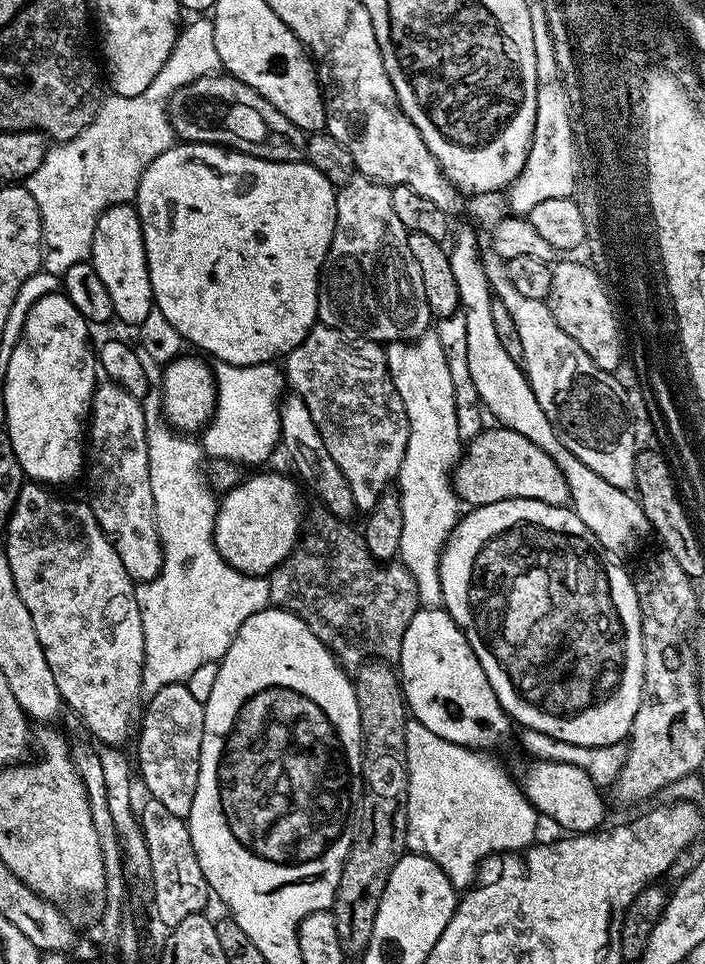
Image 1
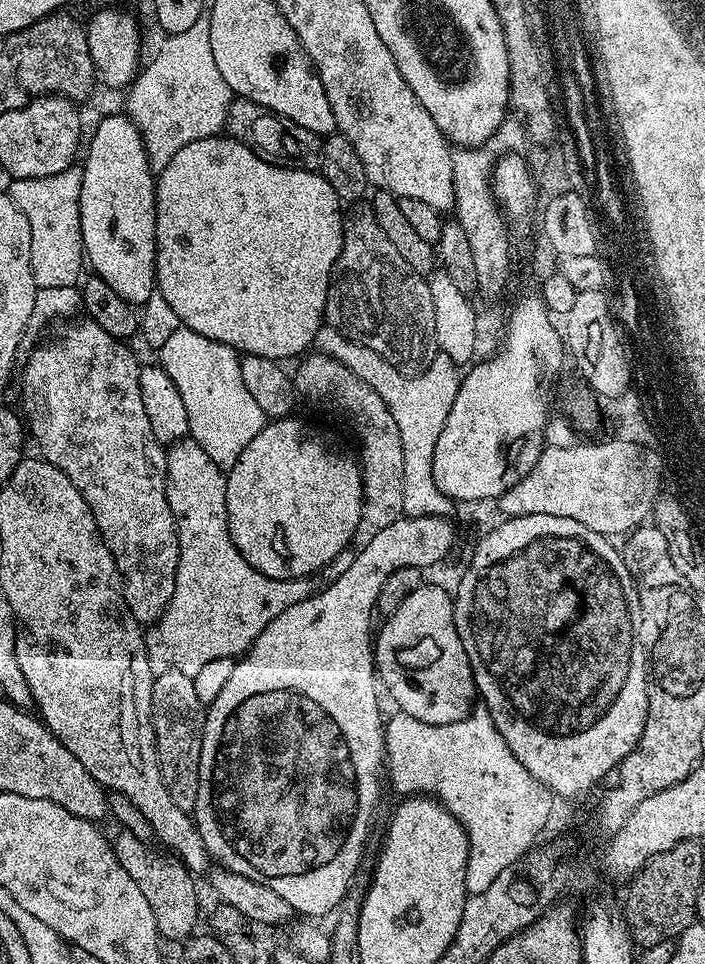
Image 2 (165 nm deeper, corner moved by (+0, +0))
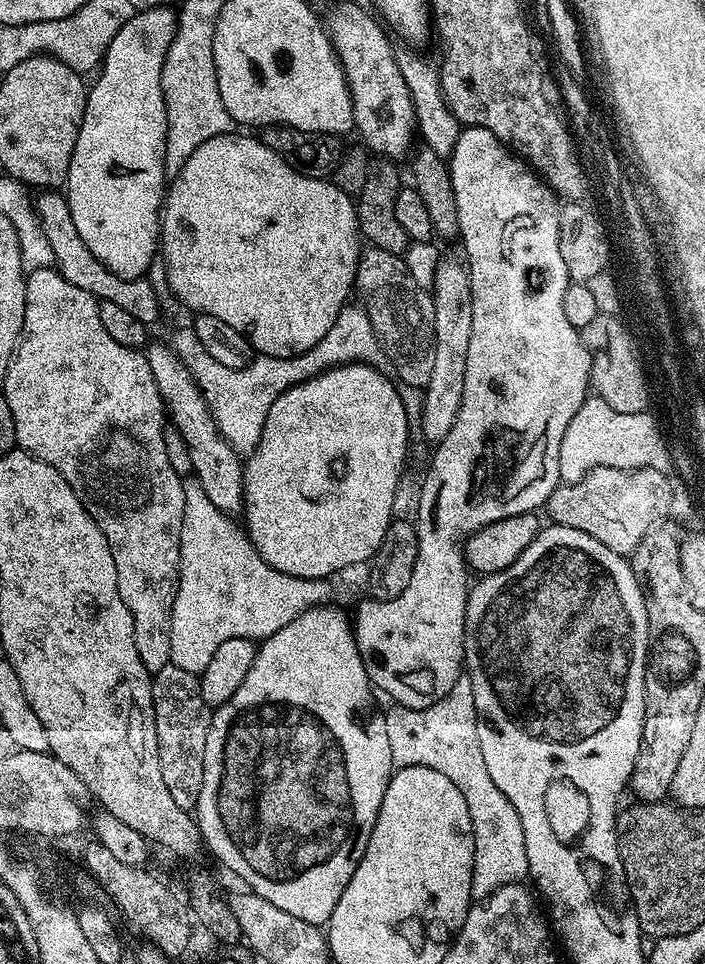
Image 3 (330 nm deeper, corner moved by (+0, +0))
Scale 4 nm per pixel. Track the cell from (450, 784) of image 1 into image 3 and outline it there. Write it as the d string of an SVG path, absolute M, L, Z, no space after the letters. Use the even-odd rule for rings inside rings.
M462 672L449 694L434 702L434 706L415 710L392 706L392 709L387 709L384 721L396 768L426 766L438 770L438 774L446 774L446 778L450 778L466 798L476 843L472 867L473 901L485 900L494 894L494 890L507 884L521 883L528 876L522 818L518 818L518 810L510 806L506 794L494 786L494 778L490 778L490 770L486 770L482 746L478 746L474 686L467 673Z

